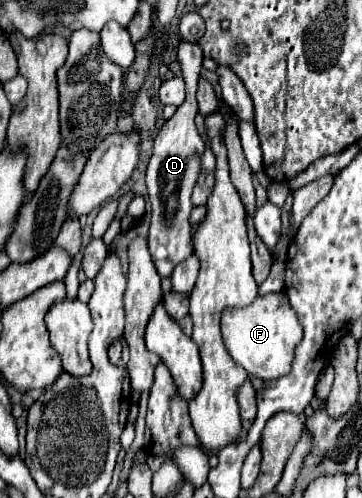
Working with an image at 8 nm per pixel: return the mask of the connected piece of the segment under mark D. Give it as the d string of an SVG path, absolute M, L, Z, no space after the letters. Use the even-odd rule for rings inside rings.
M182 41L178 47L178 63L182 67L182 75L186 81L186 101L178 107L176 115L164 123L164 127L158 131L152 147L152 157L148 161L146 169L146 187L148 187L148 199L150 199L150 235L148 235L148 247L156 265L158 275L170 277L174 267L182 263L186 257L192 255L192 225L188 221L192 211L192 187L198 179L200 171L200 159L206 149L206 143L198 135L198 129L194 125L194 117L198 113L196 103L196 87L202 67L202 49L198 43Z

